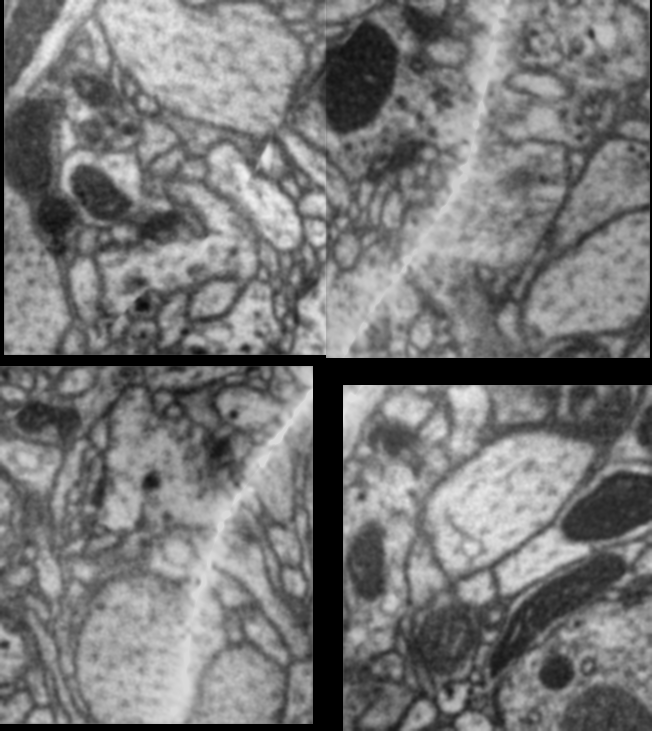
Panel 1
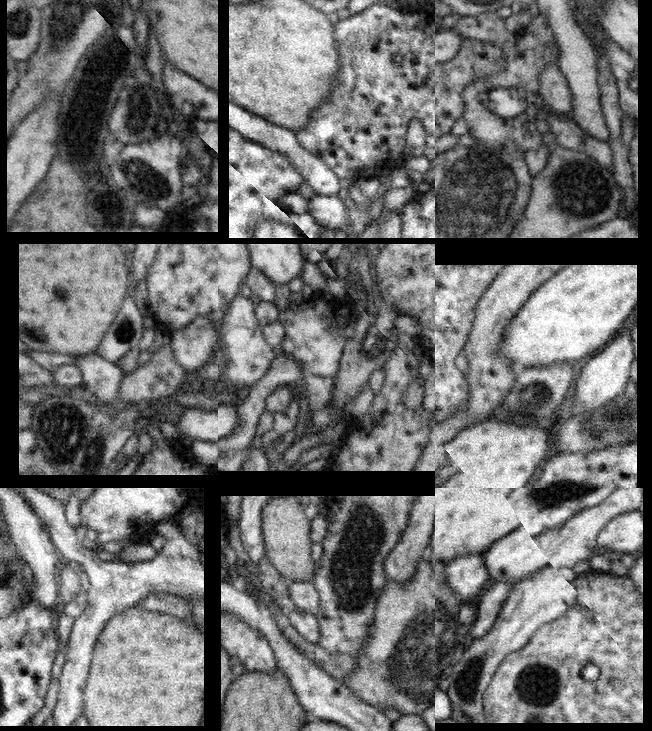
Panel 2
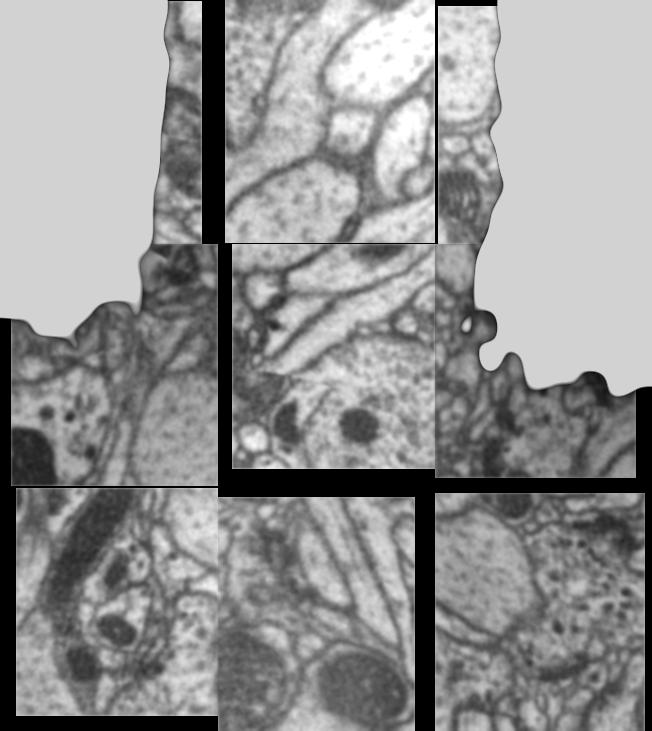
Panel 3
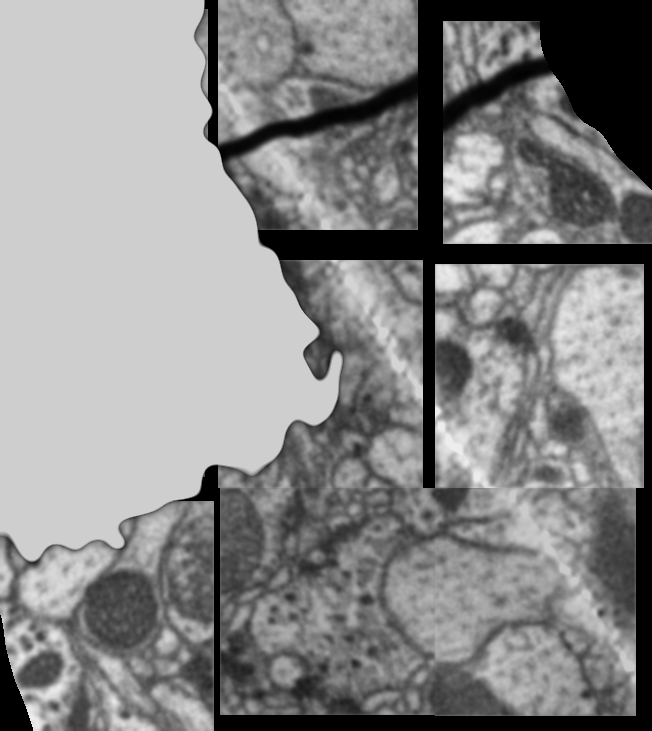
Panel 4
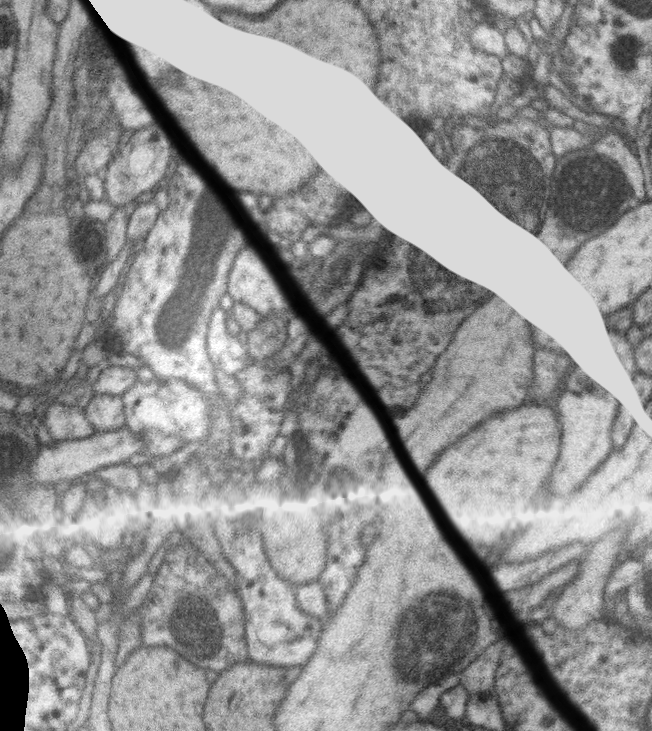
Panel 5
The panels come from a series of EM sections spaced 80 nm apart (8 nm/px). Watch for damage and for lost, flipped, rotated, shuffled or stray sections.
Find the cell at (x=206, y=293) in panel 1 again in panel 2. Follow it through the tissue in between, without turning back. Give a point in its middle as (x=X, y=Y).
(x=192, y=346)

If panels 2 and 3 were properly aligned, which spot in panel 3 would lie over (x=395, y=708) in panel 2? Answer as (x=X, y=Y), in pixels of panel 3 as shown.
(x=176, y=203)

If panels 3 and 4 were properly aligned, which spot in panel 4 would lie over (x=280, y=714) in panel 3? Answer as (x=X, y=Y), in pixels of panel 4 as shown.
(x=165, y=560)

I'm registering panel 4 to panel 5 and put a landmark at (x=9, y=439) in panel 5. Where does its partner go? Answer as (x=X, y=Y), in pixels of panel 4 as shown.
(x=583, y=215)

